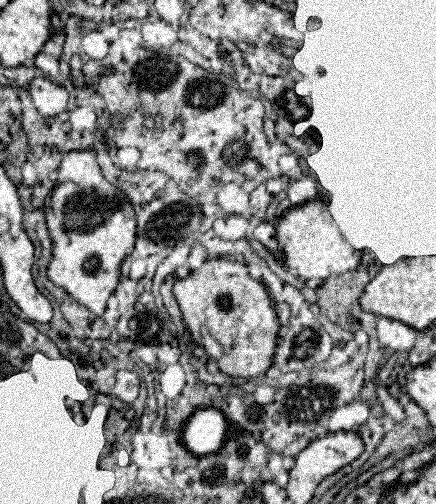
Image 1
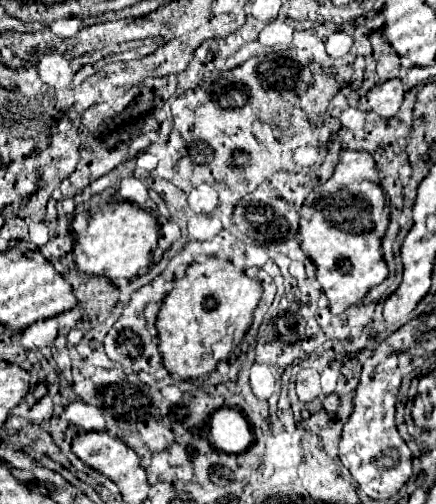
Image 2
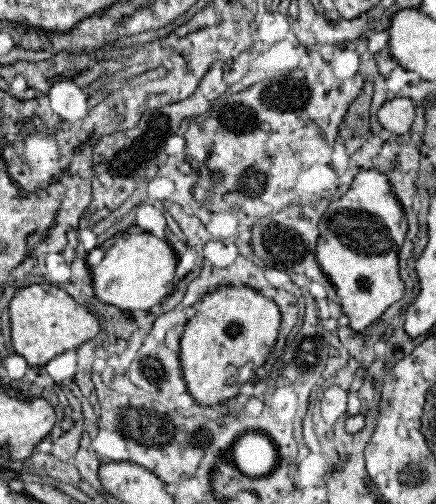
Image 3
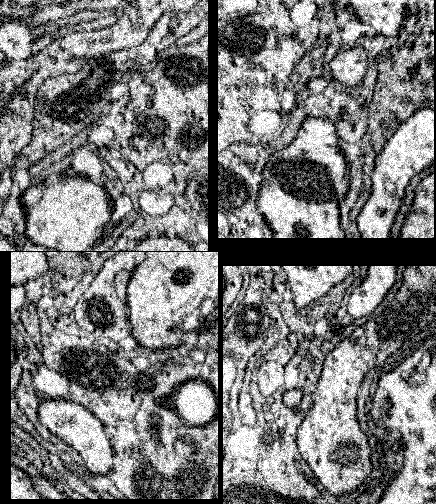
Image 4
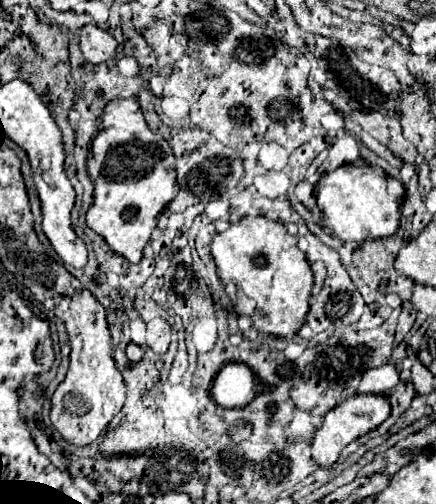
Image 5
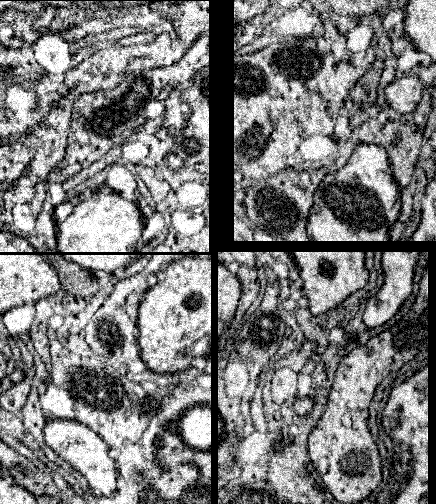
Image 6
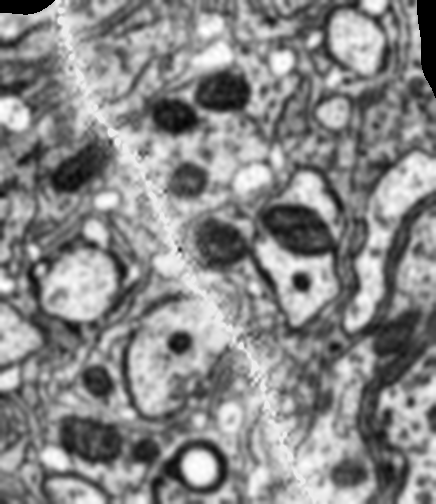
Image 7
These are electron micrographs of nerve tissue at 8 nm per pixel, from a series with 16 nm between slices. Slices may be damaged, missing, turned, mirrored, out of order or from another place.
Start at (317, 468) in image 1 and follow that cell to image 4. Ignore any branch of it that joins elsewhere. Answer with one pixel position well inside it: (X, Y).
(67, 421)

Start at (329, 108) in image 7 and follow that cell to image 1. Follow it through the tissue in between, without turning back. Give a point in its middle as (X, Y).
(50, 99)

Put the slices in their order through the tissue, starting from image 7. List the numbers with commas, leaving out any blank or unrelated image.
7, 3, 6, 4, 5, 2, 1

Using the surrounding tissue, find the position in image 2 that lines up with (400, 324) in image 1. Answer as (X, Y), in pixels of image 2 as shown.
(35, 324)

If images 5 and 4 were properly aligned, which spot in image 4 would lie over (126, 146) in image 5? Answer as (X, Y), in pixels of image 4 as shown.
(312, 165)

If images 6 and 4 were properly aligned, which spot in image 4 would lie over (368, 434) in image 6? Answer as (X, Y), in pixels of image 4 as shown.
(356, 424)

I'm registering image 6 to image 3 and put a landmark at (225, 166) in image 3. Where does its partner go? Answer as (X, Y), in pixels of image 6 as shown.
(201, 136)

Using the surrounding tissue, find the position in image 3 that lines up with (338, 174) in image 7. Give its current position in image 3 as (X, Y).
(400, 176)

